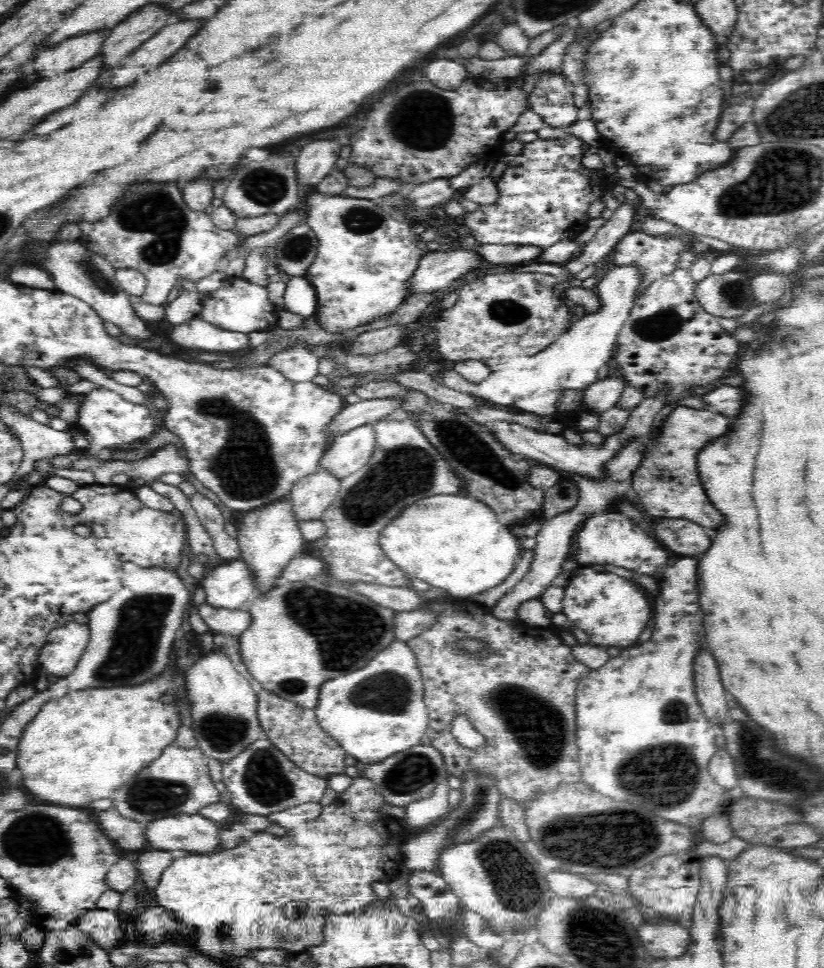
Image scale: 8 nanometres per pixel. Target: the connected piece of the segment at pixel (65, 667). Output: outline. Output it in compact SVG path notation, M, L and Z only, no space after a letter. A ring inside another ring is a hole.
M72 621L48 633L39 664L47 675L69 676L89 644L88 625Z

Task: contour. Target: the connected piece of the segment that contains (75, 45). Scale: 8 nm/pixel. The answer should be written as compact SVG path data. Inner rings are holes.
M111 30L83 32L63 40L60 44L44 48L36 56L38 74L46 77L64 74L76 68L81 62L100 55L110 32Z

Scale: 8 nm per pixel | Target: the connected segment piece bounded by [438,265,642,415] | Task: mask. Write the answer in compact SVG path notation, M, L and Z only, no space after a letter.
M638 265L615 266L604 275L596 288L600 299L599 309L593 313L579 313L570 328L542 352L516 360L498 372L491 372L486 380L478 384L468 382L454 369L442 370L438 380L452 390L466 392L476 399L492 400L502 406L513 405L522 412L535 415L552 415L554 405L564 390L588 388L597 380L598 370L612 363L618 335L636 304L641 283L642 271Z

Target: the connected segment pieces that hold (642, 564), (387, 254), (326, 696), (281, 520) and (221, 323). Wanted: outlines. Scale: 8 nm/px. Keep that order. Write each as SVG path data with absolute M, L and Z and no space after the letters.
M615 509L608 513L596 513L588 517L577 532L574 547L576 553L573 557L580 566L613 564L659 578L662 572L660 564L668 562L668 552L654 538L650 538L642 527Z
M311 187L303 190L301 204L303 203L308 209L306 223L314 230L319 240L317 256L304 276L316 290L318 306L315 314L322 328L330 332L344 332L390 314L402 302L414 296L408 289L409 278L419 267L418 263L424 252L412 243L410 233L413 224L395 216L391 209L383 207L379 201L342 194L327 196L319 194Z
M395 640L378 652L364 668L352 672L350 676L340 676L328 680L320 687L318 704L314 710L319 727L328 733L347 754L362 763L374 763L402 752L422 742L426 734L430 716L425 704L425 689L415 652L404 641Z
M288 498L272 501L270 504L255 508L242 518L238 526L237 541L240 545L240 559L246 561L250 571L256 577L258 592L268 592L278 585L282 569L297 555L302 553L302 536L298 519Z
M244 277L227 278L223 286L215 292L202 296L202 309L198 318L220 328L236 332L270 331L278 325L276 307L270 303L268 290L253 284Z

